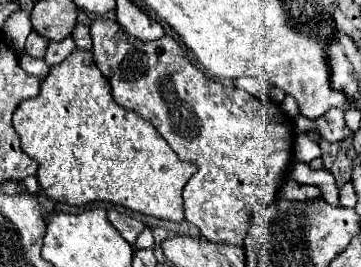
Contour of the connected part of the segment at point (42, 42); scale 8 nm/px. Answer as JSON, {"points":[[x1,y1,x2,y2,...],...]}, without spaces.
{"points":[[32,31,26,39,26,53,32,57,44,57,46,45,48,45,48,41,44,37,40,37,36,31]]}

